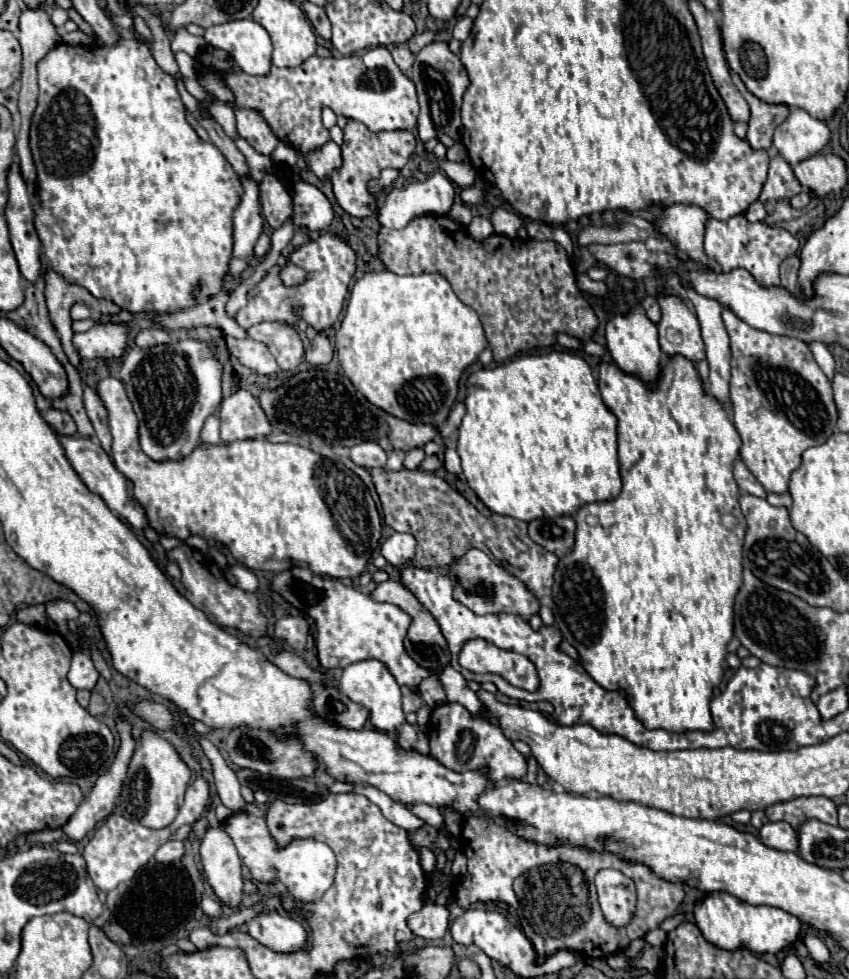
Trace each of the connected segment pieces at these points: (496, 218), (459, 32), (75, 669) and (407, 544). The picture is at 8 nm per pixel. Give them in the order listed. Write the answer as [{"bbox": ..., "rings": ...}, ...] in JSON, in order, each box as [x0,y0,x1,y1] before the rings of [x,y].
[{"bbox":[489,207,525,237],"rings":[[[501,207],[491,209],[491,217],[489,217],[491,225],[495,227],[497,235],[507,235],[507,237],[517,237],[519,229],[525,227],[525,221],[515,213],[515,211],[505,211]]]},{"bbox":[453,17,473,41],"rings":[[[461,17],[461,19],[455,23],[455,27],[453,27],[453,39],[465,41],[465,39],[469,37],[469,33],[471,33],[471,25],[473,25],[473,19]]]},{"bbox":[69,653,99,689],"rings":[[[75,653],[69,669],[69,683],[75,689],[93,689],[99,679],[97,669],[93,667],[93,661],[87,653]]]},{"bbox":[381,533,417,567],"rings":[[[393,533],[387,537],[381,545],[381,555],[387,559],[387,563],[395,567],[403,567],[413,559],[417,541],[413,541],[411,533]]]}]

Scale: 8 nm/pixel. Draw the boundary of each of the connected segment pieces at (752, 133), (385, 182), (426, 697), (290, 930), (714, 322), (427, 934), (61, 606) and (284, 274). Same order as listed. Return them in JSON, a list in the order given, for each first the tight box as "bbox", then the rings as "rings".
[{"bbox":[733,75,791,149],"rings":[[[733,75],[733,83],[751,107],[747,141],[751,143],[753,149],[769,149],[775,127],[785,121],[791,109],[787,105],[769,105],[769,103],[763,103],[759,97],[753,97],[753,93],[747,91],[747,87],[741,83],[737,75]]]},{"bbox":[369,169,401,187],"rings":[[[383,169],[381,171],[381,177],[379,177],[379,181],[371,181],[369,185],[381,185],[381,187],[391,187],[397,179],[399,179],[399,175],[401,175],[401,171],[397,171],[397,169]]]},{"bbox":[419,675,447,707],"rings":[[[435,675],[427,677],[427,679],[419,685],[419,691],[421,691],[421,695],[423,695],[423,701],[425,701],[429,707],[437,707],[437,705],[441,705],[441,703],[447,701],[447,699],[445,699],[445,691],[443,691],[443,687],[441,687],[441,683],[439,683],[439,679],[437,679]]]},{"bbox":[247,909,307,953],"rings":[[[267,909],[247,921],[247,933],[261,945],[281,953],[297,951],[307,943],[307,931],[303,923],[289,915],[283,917],[281,913]]]},{"bbox":[687,285,729,405],"rings":[[[689,285],[687,299],[695,307],[695,315],[701,323],[703,341],[705,341],[705,353],[709,361],[709,393],[719,399],[721,403],[729,405],[729,337],[725,333],[725,325],[721,319],[721,305],[713,301],[711,297],[701,297],[699,293],[693,293]]]},{"bbox":[409,903,449,939],"rings":[[[427,903],[419,913],[409,917],[409,927],[417,937],[441,939],[449,929],[449,909],[445,905]]]},{"bbox":[47,601,79,635],"rings":[[[51,601],[51,603],[47,603],[47,615],[57,625],[59,633],[61,635],[67,635],[69,633],[69,625],[67,623],[73,621],[73,619],[77,619],[79,617],[79,611],[69,601]]]},{"bbox":[281,263,305,285],"rings":[[[287,263],[285,269],[281,271],[281,279],[283,279],[285,285],[297,285],[297,283],[301,283],[305,279],[305,271],[291,265],[291,263]]]}]

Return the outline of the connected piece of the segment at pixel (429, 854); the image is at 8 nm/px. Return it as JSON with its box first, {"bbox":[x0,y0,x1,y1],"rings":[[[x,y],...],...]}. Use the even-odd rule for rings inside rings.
{"bbox":[419,849,437,875],"rings":[[[419,849],[419,857],[421,857],[421,867],[423,867],[423,871],[429,875],[433,869],[435,869],[435,865],[437,865],[437,859],[435,859],[435,853],[431,851],[431,849]]]}

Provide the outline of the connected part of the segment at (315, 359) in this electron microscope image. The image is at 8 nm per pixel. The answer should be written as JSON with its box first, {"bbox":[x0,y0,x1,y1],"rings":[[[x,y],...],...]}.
{"bbox":[305,333,333,365],"rings":[[[317,333],[317,337],[307,345],[305,359],[311,365],[327,365],[333,358],[333,347],[325,333]]]}

